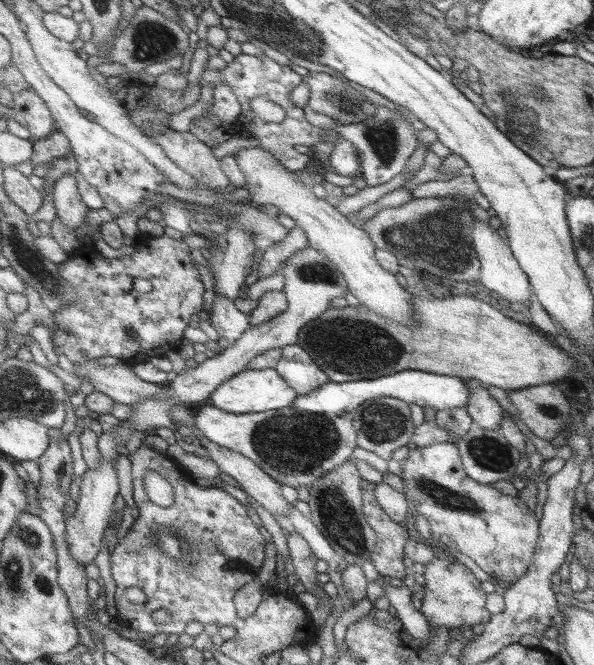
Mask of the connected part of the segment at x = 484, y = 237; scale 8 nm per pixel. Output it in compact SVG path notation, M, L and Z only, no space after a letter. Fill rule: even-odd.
M473 220L473 226L471 226L471 232L469 232L469 234L471 234L471 246L473 246L475 254L477 254L479 264L481 264L477 284L483 284L483 286L487 288L487 292L499 294L503 302L509 302L509 304L515 304L515 302L527 304L529 292L531 292L529 278L527 278L527 274L519 268L519 264L517 264L517 260L513 258L509 246L497 236L497 230L493 230L487 222Z

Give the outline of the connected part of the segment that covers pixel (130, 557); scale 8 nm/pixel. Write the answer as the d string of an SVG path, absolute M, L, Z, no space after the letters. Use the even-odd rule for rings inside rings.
M143 444L127 460L131 464L137 520L133 520L127 536L117 542L109 556L115 582L115 618L129 630L149 636L165 634L173 640L185 634L189 620L197 620L203 626L215 624L217 628L233 626L233 622L241 626L241 618L235 616L233 596L255 578L265 556L265 542L255 524L251 524L245 506L221 488L205 490L195 486L173 460ZM149 470L155 470L169 482L173 490L171 506L159 508L145 498L141 480ZM125 588L139 588L145 596L139 596L141 600L125 596ZM161 608L169 612L169 622L153 624L151 612Z

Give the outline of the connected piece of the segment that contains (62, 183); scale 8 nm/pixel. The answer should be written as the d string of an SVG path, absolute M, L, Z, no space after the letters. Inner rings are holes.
M65 174L53 184L53 206L57 218L71 230L75 230L83 222L89 208L79 196L75 174Z

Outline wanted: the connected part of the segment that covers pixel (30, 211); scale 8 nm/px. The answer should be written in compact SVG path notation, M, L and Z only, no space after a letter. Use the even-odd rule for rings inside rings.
M13 166L3 168L3 188L9 200L19 206L29 218L39 210L43 196L39 194L41 190L35 190L23 174L19 174Z

